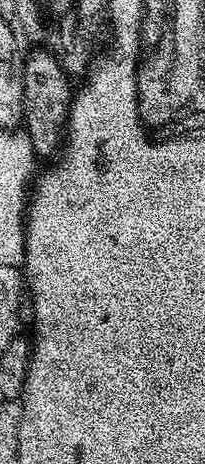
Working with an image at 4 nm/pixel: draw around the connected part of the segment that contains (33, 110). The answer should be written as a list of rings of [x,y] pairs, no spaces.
[[[36,48],[35,53],[28,52],[23,63],[23,120],[25,132],[29,135],[29,139],[33,143],[36,154],[40,158],[54,158],[60,152],[61,146],[65,141],[65,126],[69,121],[71,112],[71,103],[73,100],[73,85],[69,80],[69,75],[60,67],[59,60],[46,49]]]

